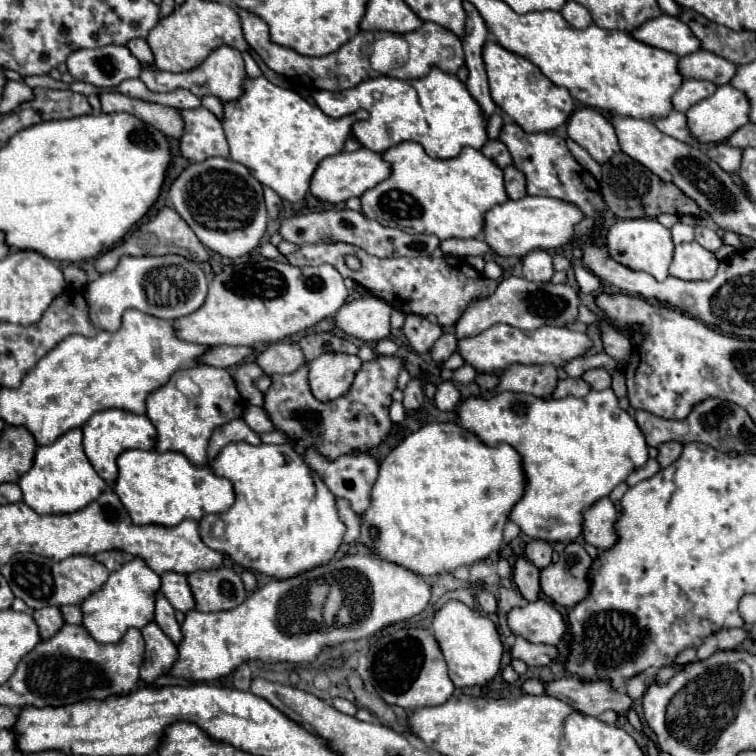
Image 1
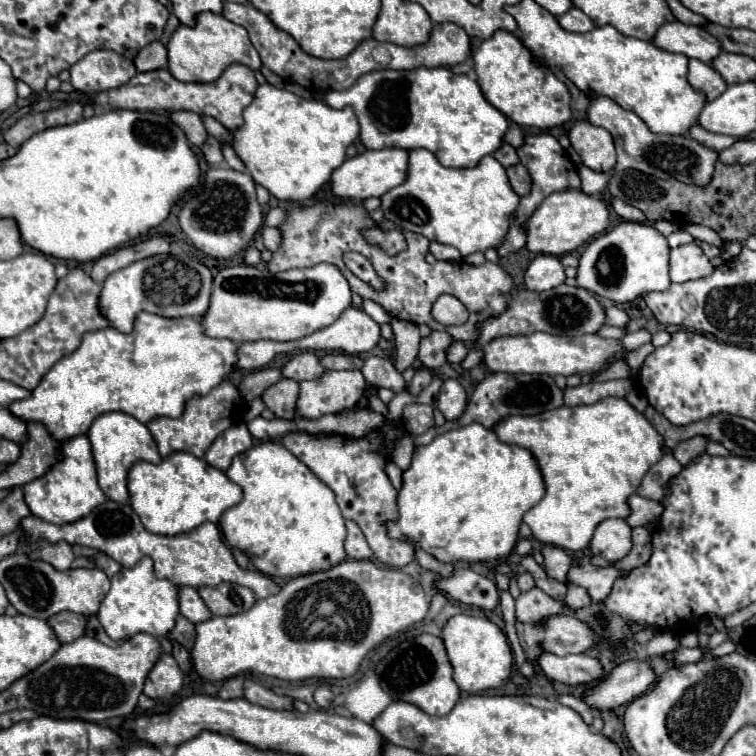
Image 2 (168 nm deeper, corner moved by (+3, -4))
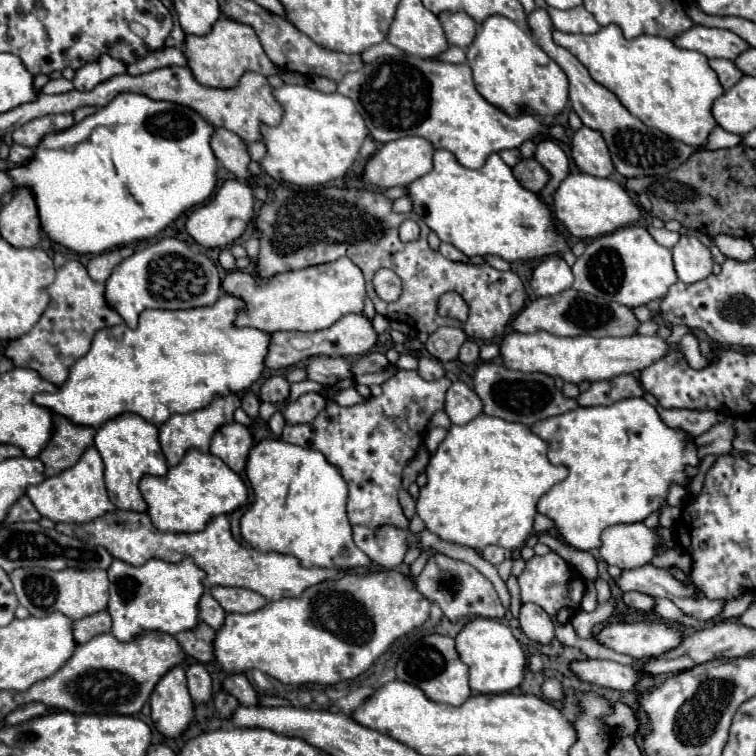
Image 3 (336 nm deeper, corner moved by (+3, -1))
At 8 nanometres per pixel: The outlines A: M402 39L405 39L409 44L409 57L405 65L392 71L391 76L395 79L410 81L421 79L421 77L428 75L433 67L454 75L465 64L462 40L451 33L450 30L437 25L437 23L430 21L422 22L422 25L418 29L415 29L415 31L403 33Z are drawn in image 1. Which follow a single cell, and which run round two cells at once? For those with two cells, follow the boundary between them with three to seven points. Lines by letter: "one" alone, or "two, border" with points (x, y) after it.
A: one

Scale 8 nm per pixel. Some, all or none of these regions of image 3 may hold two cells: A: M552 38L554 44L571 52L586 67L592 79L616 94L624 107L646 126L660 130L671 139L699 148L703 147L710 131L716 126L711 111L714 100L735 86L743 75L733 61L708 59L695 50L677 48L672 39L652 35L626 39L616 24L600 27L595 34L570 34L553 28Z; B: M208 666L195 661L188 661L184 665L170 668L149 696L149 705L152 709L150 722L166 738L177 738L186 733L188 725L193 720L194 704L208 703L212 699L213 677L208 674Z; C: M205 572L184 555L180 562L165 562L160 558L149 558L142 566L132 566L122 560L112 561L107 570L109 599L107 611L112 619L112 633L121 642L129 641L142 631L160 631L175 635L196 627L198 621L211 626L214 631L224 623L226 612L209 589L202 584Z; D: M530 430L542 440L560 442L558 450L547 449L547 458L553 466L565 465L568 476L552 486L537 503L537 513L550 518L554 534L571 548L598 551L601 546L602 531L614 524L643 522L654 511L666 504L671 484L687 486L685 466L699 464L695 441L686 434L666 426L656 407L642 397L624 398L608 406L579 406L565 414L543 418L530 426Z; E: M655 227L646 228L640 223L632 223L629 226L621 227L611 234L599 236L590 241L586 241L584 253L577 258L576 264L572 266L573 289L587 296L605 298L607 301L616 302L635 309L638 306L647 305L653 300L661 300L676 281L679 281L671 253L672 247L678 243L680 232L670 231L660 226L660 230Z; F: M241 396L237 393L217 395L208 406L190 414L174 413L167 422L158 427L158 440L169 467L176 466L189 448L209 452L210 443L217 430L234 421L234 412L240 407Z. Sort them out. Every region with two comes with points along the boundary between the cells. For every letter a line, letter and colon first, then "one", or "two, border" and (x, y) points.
A: two, border (708, 59), (707, 64), (715, 73), (719, 84), (724, 90)
B: two, border (185, 666), (186, 686), (194, 703)
C: two, border (205, 589), (199, 597), (196, 606), (197, 618), (199, 620)
D: one
E: two, border (649, 228), (649, 233), (662, 245), (670, 249)
F: one

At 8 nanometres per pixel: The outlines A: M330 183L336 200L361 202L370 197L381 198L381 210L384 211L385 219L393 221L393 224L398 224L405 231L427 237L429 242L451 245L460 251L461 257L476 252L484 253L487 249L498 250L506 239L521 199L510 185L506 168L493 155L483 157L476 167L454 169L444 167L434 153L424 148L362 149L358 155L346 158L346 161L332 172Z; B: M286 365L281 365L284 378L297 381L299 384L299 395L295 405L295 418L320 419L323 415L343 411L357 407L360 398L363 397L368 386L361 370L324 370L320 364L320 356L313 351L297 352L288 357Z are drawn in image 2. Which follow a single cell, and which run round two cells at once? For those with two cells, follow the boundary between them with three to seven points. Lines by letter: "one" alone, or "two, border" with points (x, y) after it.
A: two, border (410, 150), (408, 154), (407, 176), (402, 182), (390, 188), (380, 197)
B: two, border (325, 370), (319, 378), (301, 380), (298, 383)

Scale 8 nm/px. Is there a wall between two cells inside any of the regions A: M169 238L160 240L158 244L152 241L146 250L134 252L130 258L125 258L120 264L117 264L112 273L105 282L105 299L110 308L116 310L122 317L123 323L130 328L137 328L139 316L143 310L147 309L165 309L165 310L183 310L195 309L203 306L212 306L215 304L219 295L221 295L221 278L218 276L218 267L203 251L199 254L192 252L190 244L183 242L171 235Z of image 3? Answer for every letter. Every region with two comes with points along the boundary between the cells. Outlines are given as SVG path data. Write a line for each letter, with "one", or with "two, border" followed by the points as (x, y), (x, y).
A: one

